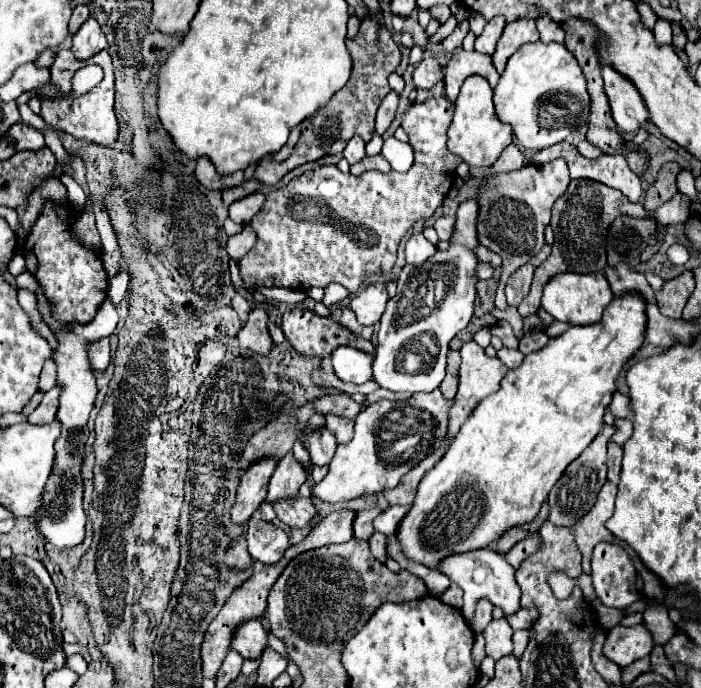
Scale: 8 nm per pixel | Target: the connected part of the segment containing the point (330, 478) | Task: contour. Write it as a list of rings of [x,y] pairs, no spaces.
[[[434,390],[430,394],[412,394],[408,400],[378,400],[376,404],[364,408],[356,416],[356,428],[354,438],[348,444],[340,444],[336,450],[334,460],[330,462],[330,472],[322,482],[314,486],[314,496],[318,496],[324,502],[336,504],[346,502],[362,494],[376,494],[386,488],[394,488],[400,478],[414,468],[424,456],[430,456],[436,448],[440,448],[448,434],[448,410],[452,408],[454,400],[444,400],[440,390]]]

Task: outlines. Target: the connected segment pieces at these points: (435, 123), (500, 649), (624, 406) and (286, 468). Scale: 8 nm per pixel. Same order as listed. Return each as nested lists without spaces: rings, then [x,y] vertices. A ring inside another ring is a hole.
[[[446,96],[428,98],[426,102],[412,102],[404,110],[401,126],[410,138],[410,146],[414,148],[414,164],[404,174],[394,170],[388,174],[370,170],[354,176],[340,172],[334,164],[326,164],[290,180],[284,188],[268,192],[264,208],[250,222],[252,230],[256,232],[256,244],[238,262],[240,276],[244,278],[246,286],[262,284],[268,288],[280,286],[292,290],[308,290],[314,286],[326,288],[328,284],[338,282],[348,290],[356,290],[366,276],[392,272],[402,236],[418,220],[430,220],[434,216],[436,208],[442,206],[452,188],[456,166],[462,162],[446,148],[446,128],[452,122],[452,114],[454,104]]]
[[[506,618],[492,620],[484,630],[484,638],[486,638],[486,654],[494,660],[512,652],[512,628]]]
[[[614,392],[612,396],[612,402],[610,402],[610,412],[616,416],[616,418],[628,418],[630,416],[630,410],[628,410],[628,396],[620,394],[620,392]]]
[[[288,452],[288,456],[284,456],[278,462],[276,472],[272,474],[266,502],[274,502],[274,500],[280,500],[280,498],[296,496],[298,488],[304,484],[304,480],[306,480],[304,466],[294,458],[292,452]]]

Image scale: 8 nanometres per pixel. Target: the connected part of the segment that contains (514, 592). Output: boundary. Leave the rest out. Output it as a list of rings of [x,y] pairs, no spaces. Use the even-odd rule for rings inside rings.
[[[492,548],[448,556],[438,570],[444,572],[452,582],[456,582],[464,590],[461,611],[467,620],[473,618],[476,605],[482,598],[488,598],[494,606],[502,606],[506,616],[514,614],[520,608],[520,586],[516,584],[516,576],[514,576],[516,568],[512,568],[504,560],[504,556]]]

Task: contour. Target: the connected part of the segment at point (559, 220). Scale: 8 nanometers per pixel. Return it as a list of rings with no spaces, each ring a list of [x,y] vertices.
[[[572,180],[568,190],[556,200],[552,208],[552,230],[554,230],[554,246],[552,254],[548,260],[544,260],[536,272],[534,272],[534,282],[530,288],[530,294],[522,300],[518,306],[518,312],[522,318],[528,318],[540,308],[540,296],[544,284],[564,272],[578,272],[578,274],[588,274],[588,272],[604,272],[606,268],[606,234],[618,216],[624,216],[624,202],[628,198],[614,188],[608,188],[602,182],[596,180]]]

